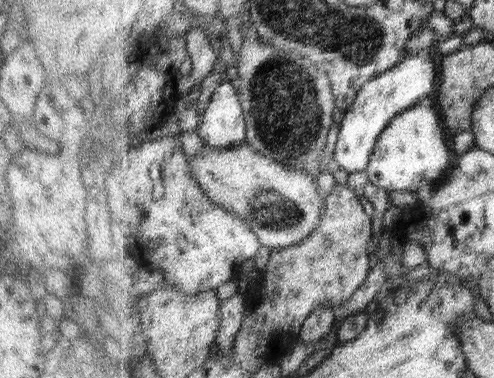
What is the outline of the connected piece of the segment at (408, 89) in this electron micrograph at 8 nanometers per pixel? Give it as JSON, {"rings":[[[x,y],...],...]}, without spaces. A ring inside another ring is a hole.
{"rings":[[[423,49],[407,56],[400,64],[385,71],[381,76],[370,80],[361,90],[355,102],[344,113],[340,122],[333,158],[339,168],[347,173],[363,172],[373,156],[375,144],[391,120],[422,98],[433,94],[438,86],[439,66],[431,52]]]}

